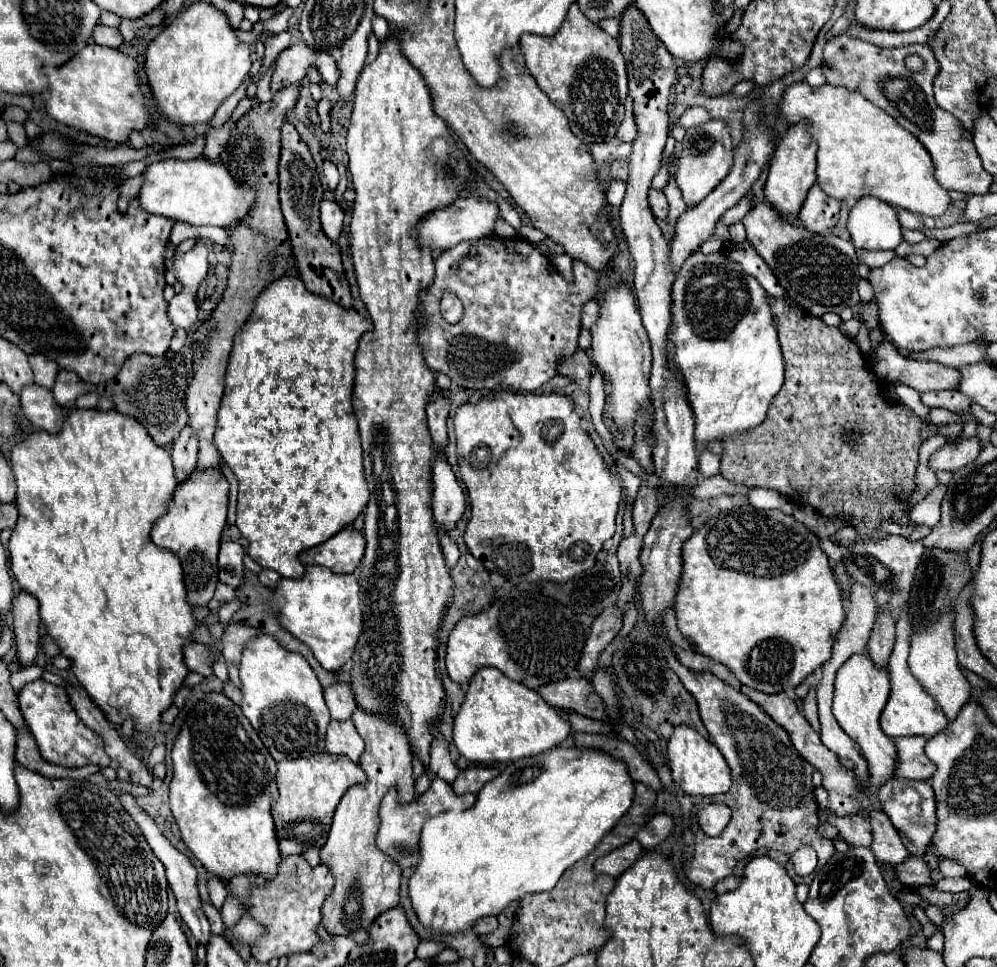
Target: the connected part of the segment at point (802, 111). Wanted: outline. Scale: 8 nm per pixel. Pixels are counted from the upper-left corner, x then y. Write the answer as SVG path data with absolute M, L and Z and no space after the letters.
M798 81L784 91L778 115L788 127L808 121L808 133L818 145L818 185L826 195L838 201L874 195L892 207L930 217L946 211L950 197L934 179L934 165L926 147L860 93L848 93L848 89L828 83L810 87Z

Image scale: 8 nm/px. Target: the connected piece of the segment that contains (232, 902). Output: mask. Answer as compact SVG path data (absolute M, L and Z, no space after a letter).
M228 895L228 899L226 899L226 903L222 905L220 913L222 913L224 925L226 925L226 927L232 927L232 925L238 921L238 917L240 917L240 901Z

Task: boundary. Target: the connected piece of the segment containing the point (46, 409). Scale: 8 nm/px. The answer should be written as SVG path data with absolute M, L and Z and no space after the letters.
M34 383L20 391L20 407L34 427L48 433L58 433L66 417L66 411L54 401L52 391Z

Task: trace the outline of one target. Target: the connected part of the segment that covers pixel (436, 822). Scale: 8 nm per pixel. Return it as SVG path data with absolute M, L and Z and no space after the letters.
M570 747L570 749L550 749L546 753L540 753L540 755L534 755L534 757L528 757L528 759L520 759L516 763L510 763L496 779L488 781L484 785L484 789L480 789L478 797L476 797L476 803L474 807L466 809L466 811L444 811L444 813L436 813L436 815L430 815L424 825L422 825L422 833L420 833L420 861L408 881L408 893L410 893L410 901L412 901L412 907L414 907L414 913L418 917L418 921L432 929L432 931L438 931L438 933L466 933L470 929L474 929L474 923L484 919L484 917L498 917L512 901L518 901L522 899L524 895L532 895L532 893L544 893L544 891L550 891L554 889L554 885L558 883L558 879L562 877L562 873L574 865L578 859L584 859L594 847L596 843L604 837L604 833L608 833L614 823L628 811L630 803L632 803L632 797L634 797L634 783L626 771L626 765L612 759L610 755L602 753L602 751L596 751L596 749L576 749L576 747Z

